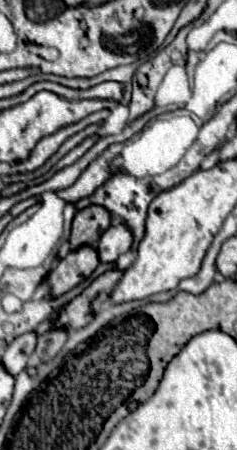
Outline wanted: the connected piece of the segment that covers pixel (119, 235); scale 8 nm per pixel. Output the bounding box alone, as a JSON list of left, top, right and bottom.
[97,223,131,263]

